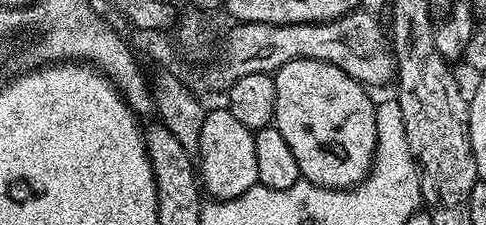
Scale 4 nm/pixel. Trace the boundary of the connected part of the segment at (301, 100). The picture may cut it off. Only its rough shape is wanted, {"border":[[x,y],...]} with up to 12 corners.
{"border":[[323,60],[275,71],[302,179],[348,190],[377,153],[370,91]]}

